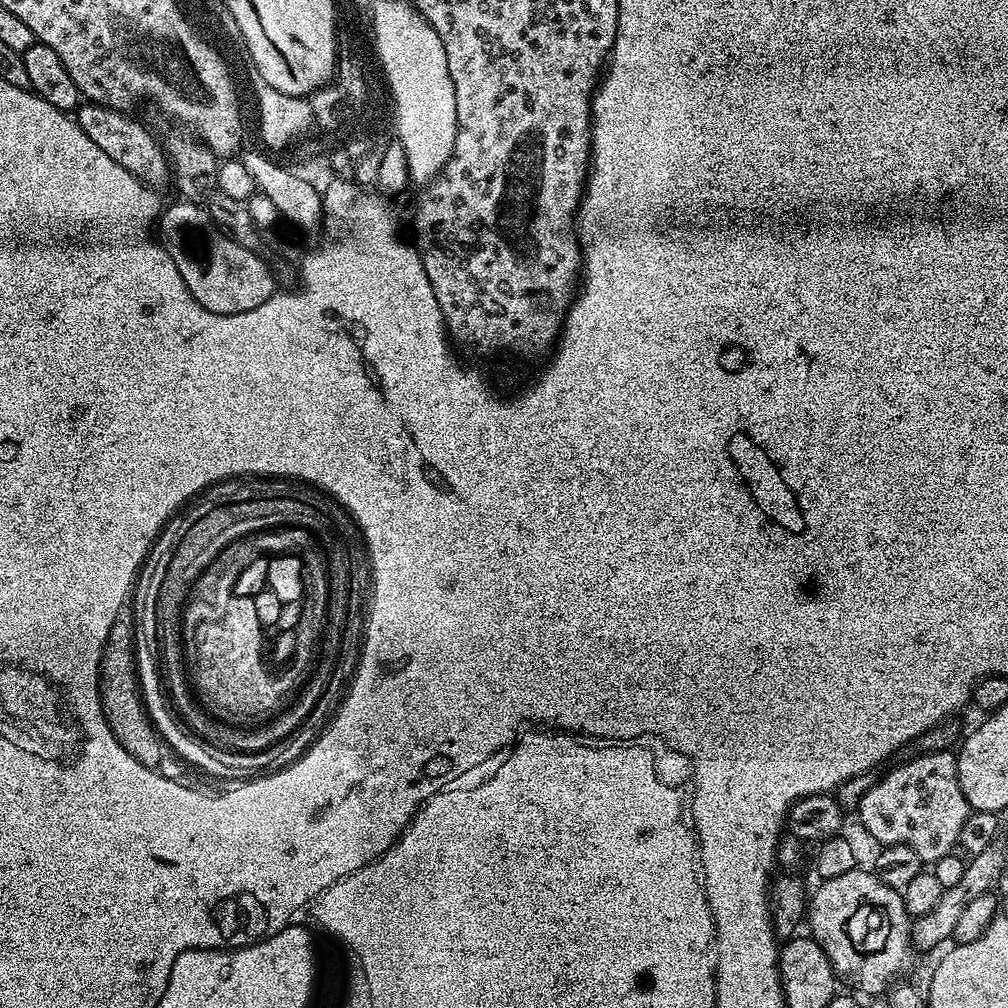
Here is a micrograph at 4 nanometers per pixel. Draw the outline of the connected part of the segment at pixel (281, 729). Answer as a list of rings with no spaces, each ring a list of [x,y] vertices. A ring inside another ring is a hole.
[[[323,675],[321,677],[314,677],[308,685],[305,683],[303,685],[303,688],[305,687],[304,693],[302,693],[300,697],[297,695],[275,718],[269,719],[267,721],[267,724],[269,723],[268,728],[260,728],[264,726],[244,727],[234,724],[223,724],[220,720],[212,719],[212,717],[200,707],[199,700],[196,699],[193,689],[189,687],[187,683],[184,683],[185,685],[169,683],[166,691],[168,693],[168,702],[171,704],[173,712],[175,712],[176,717],[180,719],[180,723],[183,724],[193,736],[199,738],[204,744],[210,745],[211,748],[219,748],[222,752],[251,754],[254,752],[267,753],[269,750],[275,748],[279,740],[287,740],[288,737],[303,724],[304,719],[310,714],[310,710],[314,710],[314,702],[318,702],[318,698],[322,698],[322,690],[324,689],[325,683],[326,680]]]

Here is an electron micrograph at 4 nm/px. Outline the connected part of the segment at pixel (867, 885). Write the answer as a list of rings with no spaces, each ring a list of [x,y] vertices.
[[[859,870],[825,880],[819,886],[806,904],[806,924],[812,927],[812,939],[826,950],[837,977],[857,988],[852,990],[868,996],[887,993],[893,981],[900,978],[895,976],[912,968],[912,920],[903,895],[886,886],[875,872]]]

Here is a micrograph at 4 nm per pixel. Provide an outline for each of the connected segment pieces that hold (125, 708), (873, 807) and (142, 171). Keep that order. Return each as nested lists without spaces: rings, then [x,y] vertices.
[[[125,606],[114,618],[114,626],[110,626],[108,641],[104,647],[104,657],[100,663],[100,705],[104,711],[104,720],[114,730],[114,738],[146,770],[154,770],[162,774],[162,778],[170,778],[170,782],[178,782],[187,788],[193,787],[194,780],[188,777],[190,765],[172,753],[172,747],[157,732],[156,725],[150,722],[148,706],[140,693],[140,674],[136,659],[137,617],[131,607]]]
[[[926,752],[896,768],[885,780],[877,779],[860,799],[858,822],[878,838],[881,846],[905,844],[921,862],[935,862],[957,851],[970,809],[958,782],[956,752]]]
[[[91,102],[81,103],[74,116],[80,129],[109,158],[145,184],[159,188],[158,186],[164,182],[166,184],[170,178],[167,155],[163,147],[158,146],[155,138],[140,123],[130,117],[114,108],[102,107],[101,104]]]

